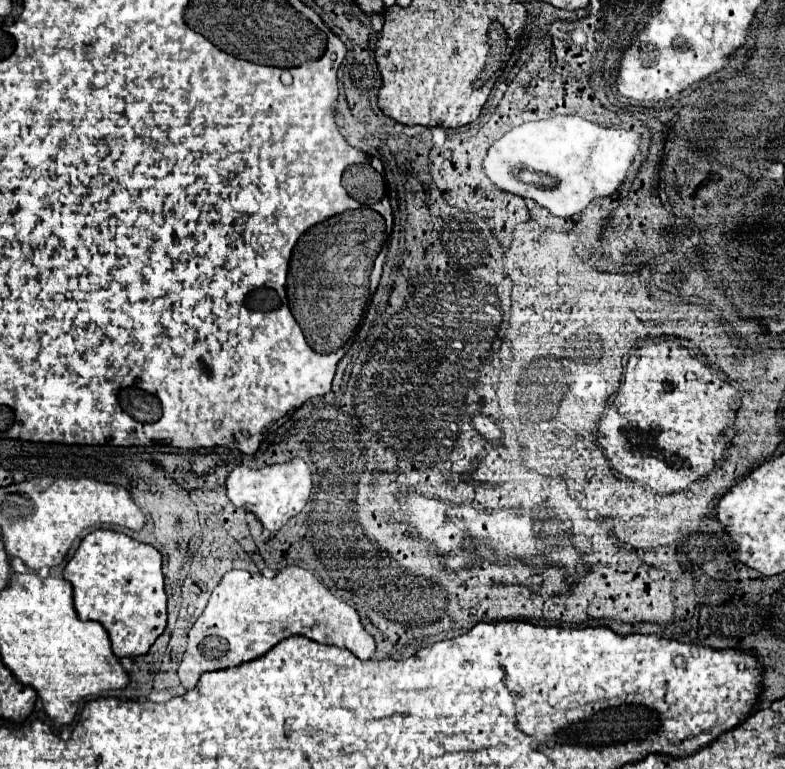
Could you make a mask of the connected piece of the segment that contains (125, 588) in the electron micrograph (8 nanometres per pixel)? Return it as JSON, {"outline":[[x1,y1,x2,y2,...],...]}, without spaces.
{"outline":[[94,530,82,540,74,558,66,564,64,578,74,588,74,606,80,620,100,622,110,634,112,652,118,658,124,658,124,656,134,658,134,656,146,654,154,644,154,640,164,632,166,592,164,592,164,576,162,576,162,556,154,546,142,544,122,532]]}

